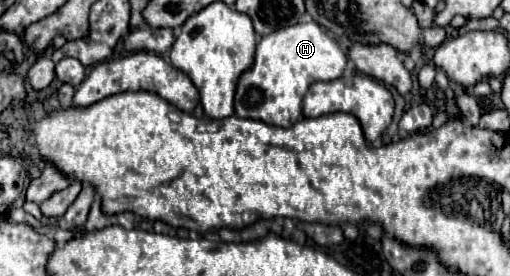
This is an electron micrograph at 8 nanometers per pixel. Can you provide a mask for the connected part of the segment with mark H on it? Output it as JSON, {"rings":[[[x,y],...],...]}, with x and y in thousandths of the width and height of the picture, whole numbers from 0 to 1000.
{"rings":[[[620,80],[547,101],[508,145],[496,246],[469,283],[461,333],[461,413],[469,428],[567,464],[590,428],[590,362],[606,312],[625,290],[645,297],[669,283],[676,239],[676,188],[661,145]]]}

